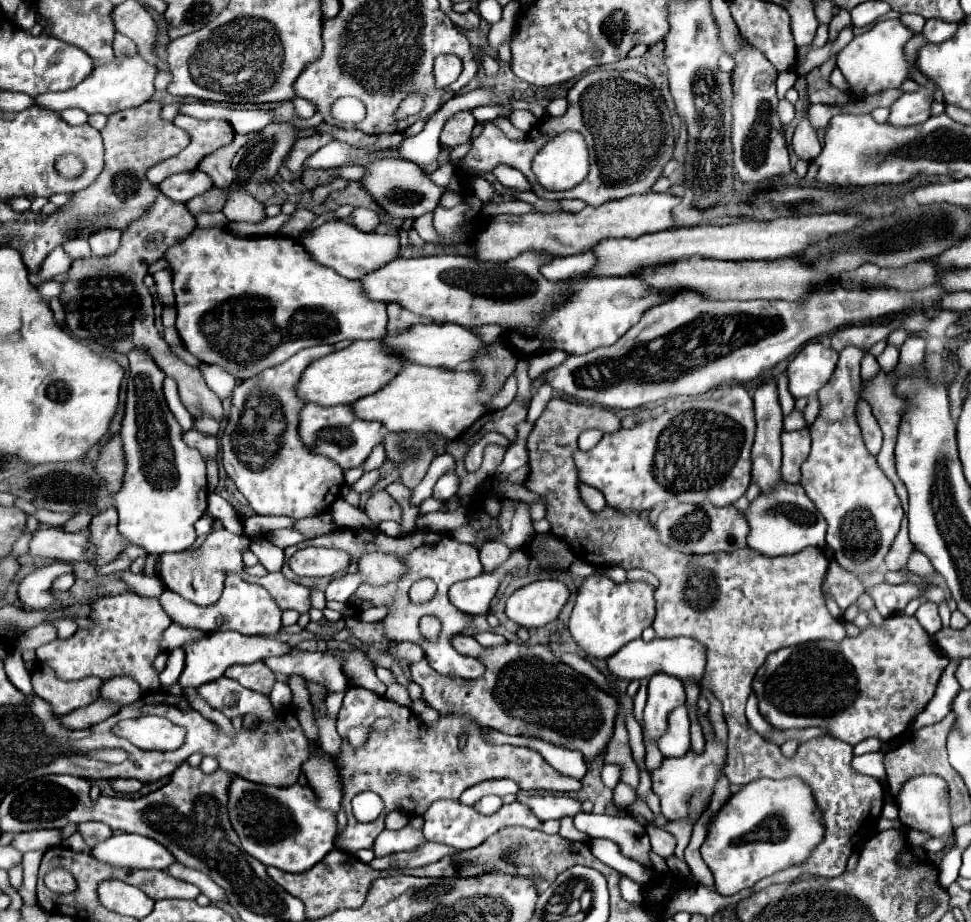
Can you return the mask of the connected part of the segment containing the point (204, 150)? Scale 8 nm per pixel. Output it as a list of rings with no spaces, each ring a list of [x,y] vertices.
[[[178,114],[174,118],[174,124],[190,134],[190,144],[178,156],[172,156],[148,168],[146,178],[150,184],[158,186],[172,174],[194,170],[204,156],[216,152],[222,146],[228,146],[234,140],[234,128],[228,120],[198,120]]]

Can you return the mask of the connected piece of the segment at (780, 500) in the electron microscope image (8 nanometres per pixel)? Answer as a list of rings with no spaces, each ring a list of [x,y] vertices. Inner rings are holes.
[[[778,484],[778,488],[770,494],[760,494],[748,508],[748,524],[750,524],[750,540],[748,546],[764,552],[766,556],[782,556],[796,554],[808,546],[824,548],[826,536],[826,520],[814,506],[814,502],[806,496],[800,484]]]

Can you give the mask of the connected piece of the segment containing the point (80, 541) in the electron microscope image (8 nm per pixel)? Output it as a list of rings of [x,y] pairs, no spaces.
[[[38,528],[30,540],[32,558],[44,560],[62,560],[62,562],[80,562],[92,556],[88,544],[88,530],[70,534],[58,528]]]

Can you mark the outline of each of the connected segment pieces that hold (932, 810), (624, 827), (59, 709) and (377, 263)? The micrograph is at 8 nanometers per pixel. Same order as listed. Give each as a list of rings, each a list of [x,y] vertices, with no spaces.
[[[914,776],[908,778],[902,786],[902,790],[896,794],[896,804],[900,810],[900,822],[906,828],[914,830],[924,830],[930,832],[932,836],[944,836],[952,832],[952,822],[950,822],[950,794],[948,786],[940,776]]]
[[[580,812],[574,818],[574,826],[590,838],[612,840],[626,858],[650,866],[650,840],[644,826],[632,816],[606,816]]]
[[[36,666],[36,672],[32,674],[32,686],[36,696],[46,700],[52,706],[54,716],[64,716],[66,712],[72,712],[76,708],[88,706],[98,698],[98,688],[102,680],[74,680],[74,682],[62,682],[50,672],[50,668]]]
[[[346,220],[326,222],[318,228],[304,232],[298,240],[300,240],[302,248],[312,256],[314,262],[318,262],[320,266],[332,268],[334,272],[338,272],[340,276],[344,276],[348,280],[358,280],[366,272],[372,272],[374,268],[380,268],[382,264],[398,258],[398,246],[400,246],[398,236],[384,236],[384,234],[376,234],[376,232],[366,234],[366,232],[360,232],[358,228],[354,228]]]

